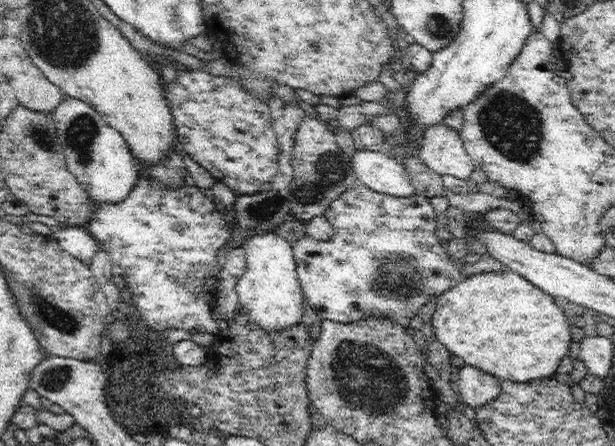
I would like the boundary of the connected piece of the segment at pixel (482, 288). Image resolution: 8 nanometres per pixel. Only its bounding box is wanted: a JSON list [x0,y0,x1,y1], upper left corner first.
[432,268,573,381]

